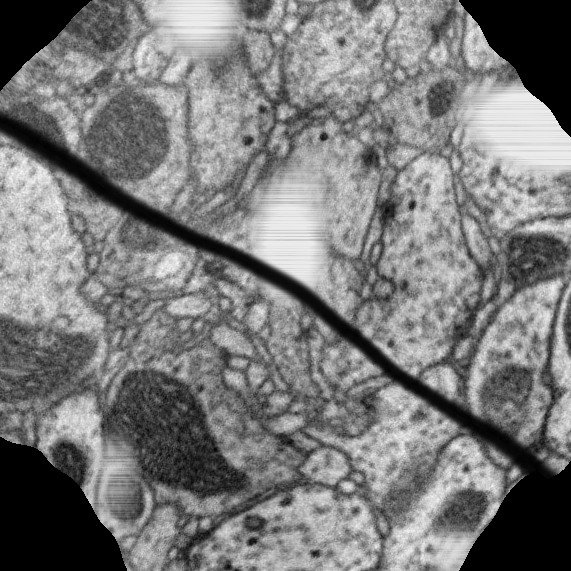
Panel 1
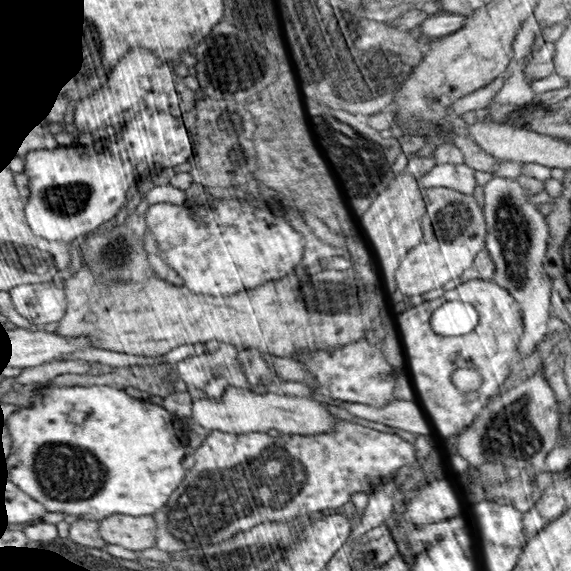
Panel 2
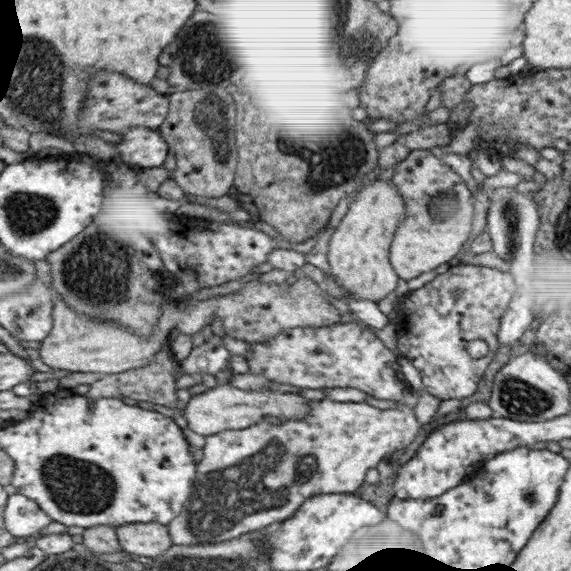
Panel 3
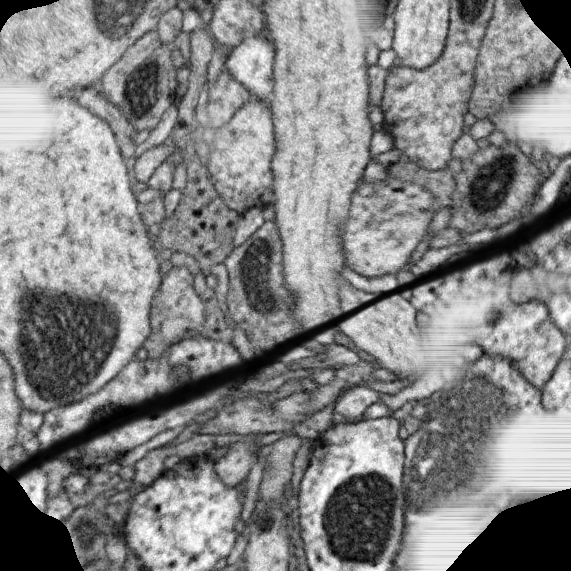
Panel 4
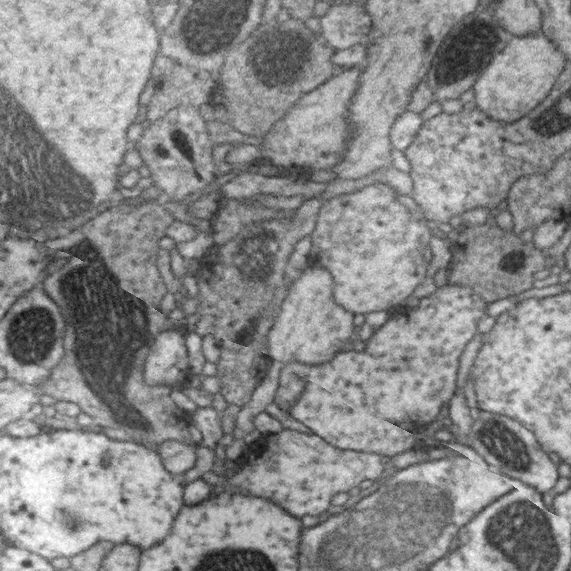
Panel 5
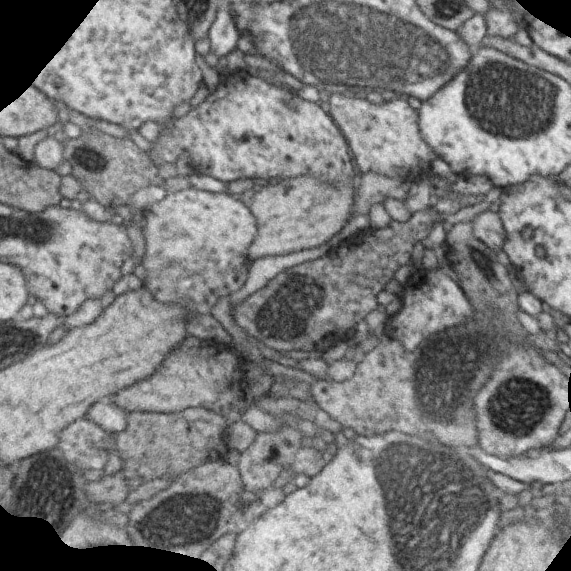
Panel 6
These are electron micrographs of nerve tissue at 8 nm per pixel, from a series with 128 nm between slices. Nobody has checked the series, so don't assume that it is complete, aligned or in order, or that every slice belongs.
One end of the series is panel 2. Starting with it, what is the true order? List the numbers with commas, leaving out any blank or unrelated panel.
2, 3, 1, 5, 6, 4

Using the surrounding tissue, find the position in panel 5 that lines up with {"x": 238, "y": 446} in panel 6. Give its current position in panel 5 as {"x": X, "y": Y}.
{"x": 216, "y": 121}

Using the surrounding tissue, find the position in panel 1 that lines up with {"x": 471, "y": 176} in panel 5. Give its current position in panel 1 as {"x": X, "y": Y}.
{"x": 354, "y": 73}

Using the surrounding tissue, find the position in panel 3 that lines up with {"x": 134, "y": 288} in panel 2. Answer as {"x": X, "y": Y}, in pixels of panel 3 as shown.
{"x": 117, "y": 297}

